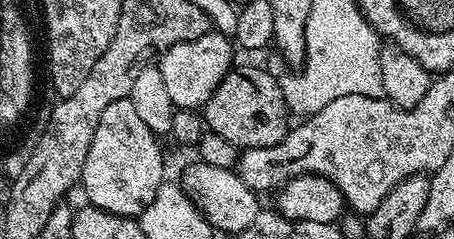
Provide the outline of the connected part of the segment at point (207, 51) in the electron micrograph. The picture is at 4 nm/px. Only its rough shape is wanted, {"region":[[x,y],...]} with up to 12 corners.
{"region":[[221,32],[160,55],[176,109],[197,110],[234,69]]}

